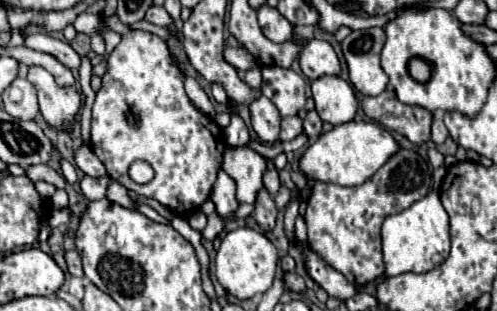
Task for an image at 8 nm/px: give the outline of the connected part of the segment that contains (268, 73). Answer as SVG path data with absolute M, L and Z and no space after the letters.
M265 66L263 68L263 86L261 94L267 96L281 116L297 116L305 108L305 80L291 68Z

